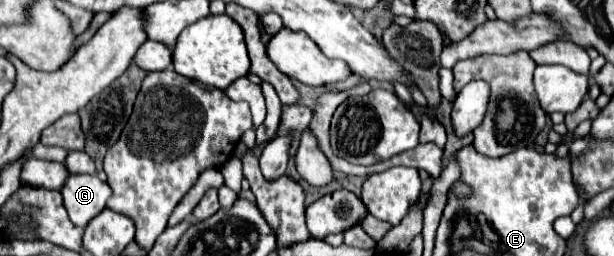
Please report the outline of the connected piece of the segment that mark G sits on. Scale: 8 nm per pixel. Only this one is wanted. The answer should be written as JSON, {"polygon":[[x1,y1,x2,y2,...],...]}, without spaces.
{"polygon":[[68,175,60,193,70,221,78,227,86,227,88,221,106,207,112,189,96,175]]}

